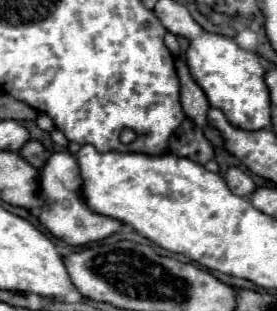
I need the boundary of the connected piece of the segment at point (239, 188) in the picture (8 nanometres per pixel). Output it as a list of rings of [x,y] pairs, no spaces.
[[[231,166],[231,168],[227,168],[227,172],[225,172],[225,182],[227,182],[227,186],[229,186],[229,190],[233,192],[233,194],[237,194],[237,196],[251,196],[251,192],[257,188],[255,186],[255,182],[253,182],[253,178],[249,176],[249,174],[245,174],[241,168],[237,168],[237,166]]]

